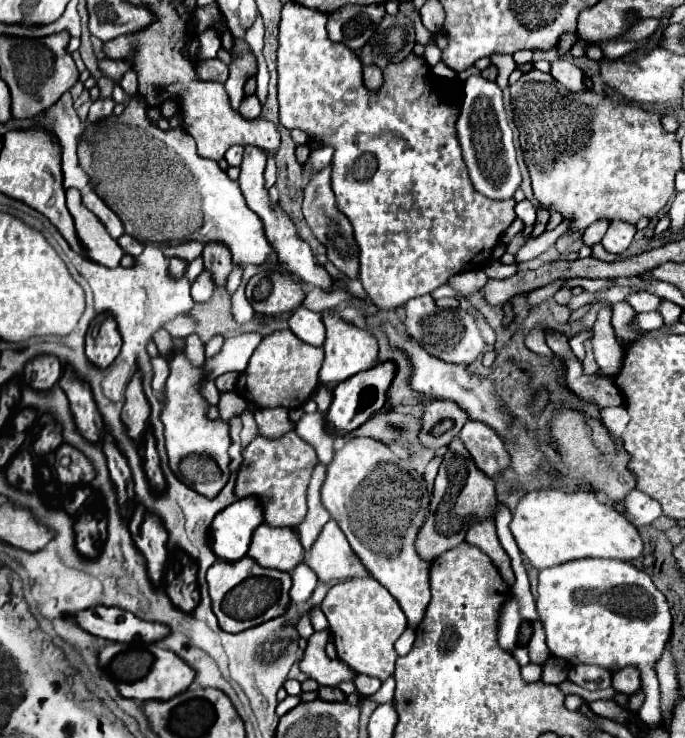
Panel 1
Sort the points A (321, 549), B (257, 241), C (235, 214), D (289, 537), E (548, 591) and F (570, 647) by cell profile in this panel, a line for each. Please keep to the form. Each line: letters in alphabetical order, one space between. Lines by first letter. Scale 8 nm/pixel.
A
B C
D
E F

